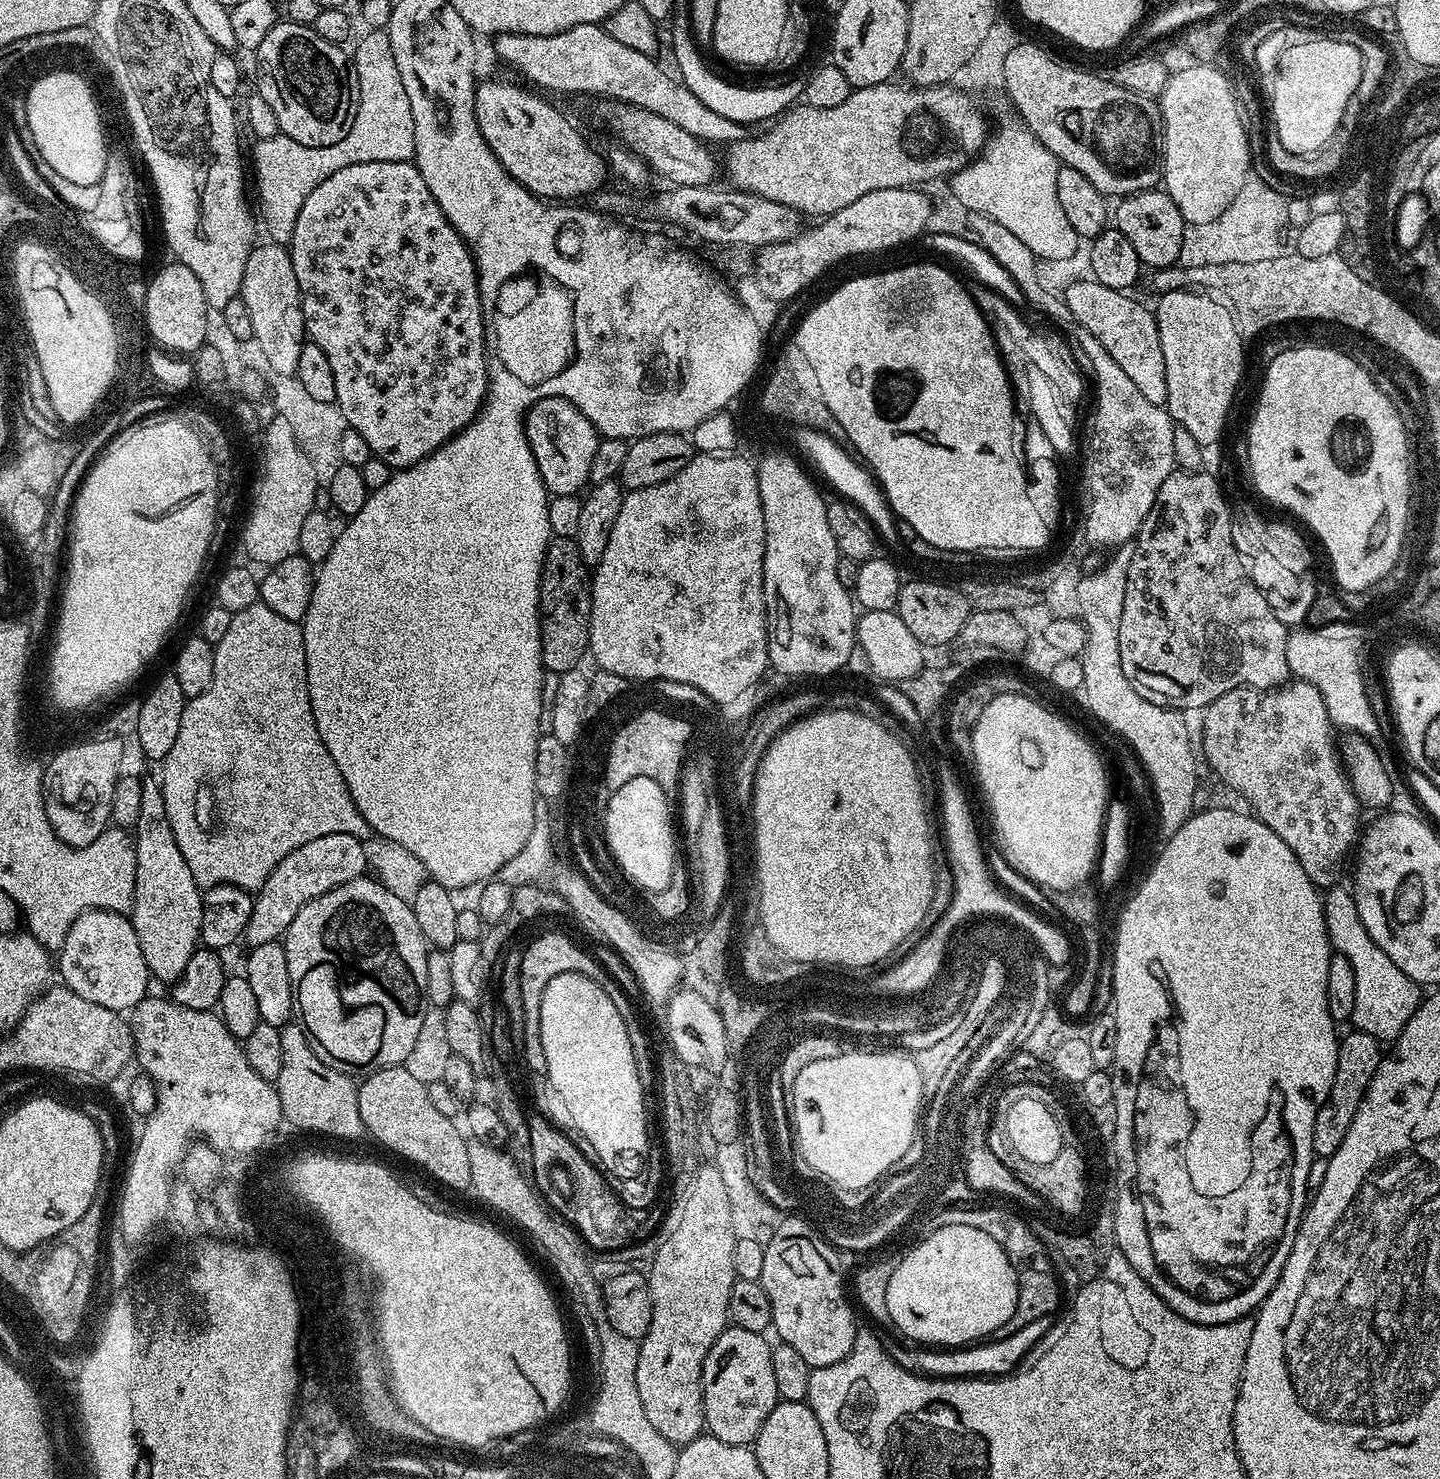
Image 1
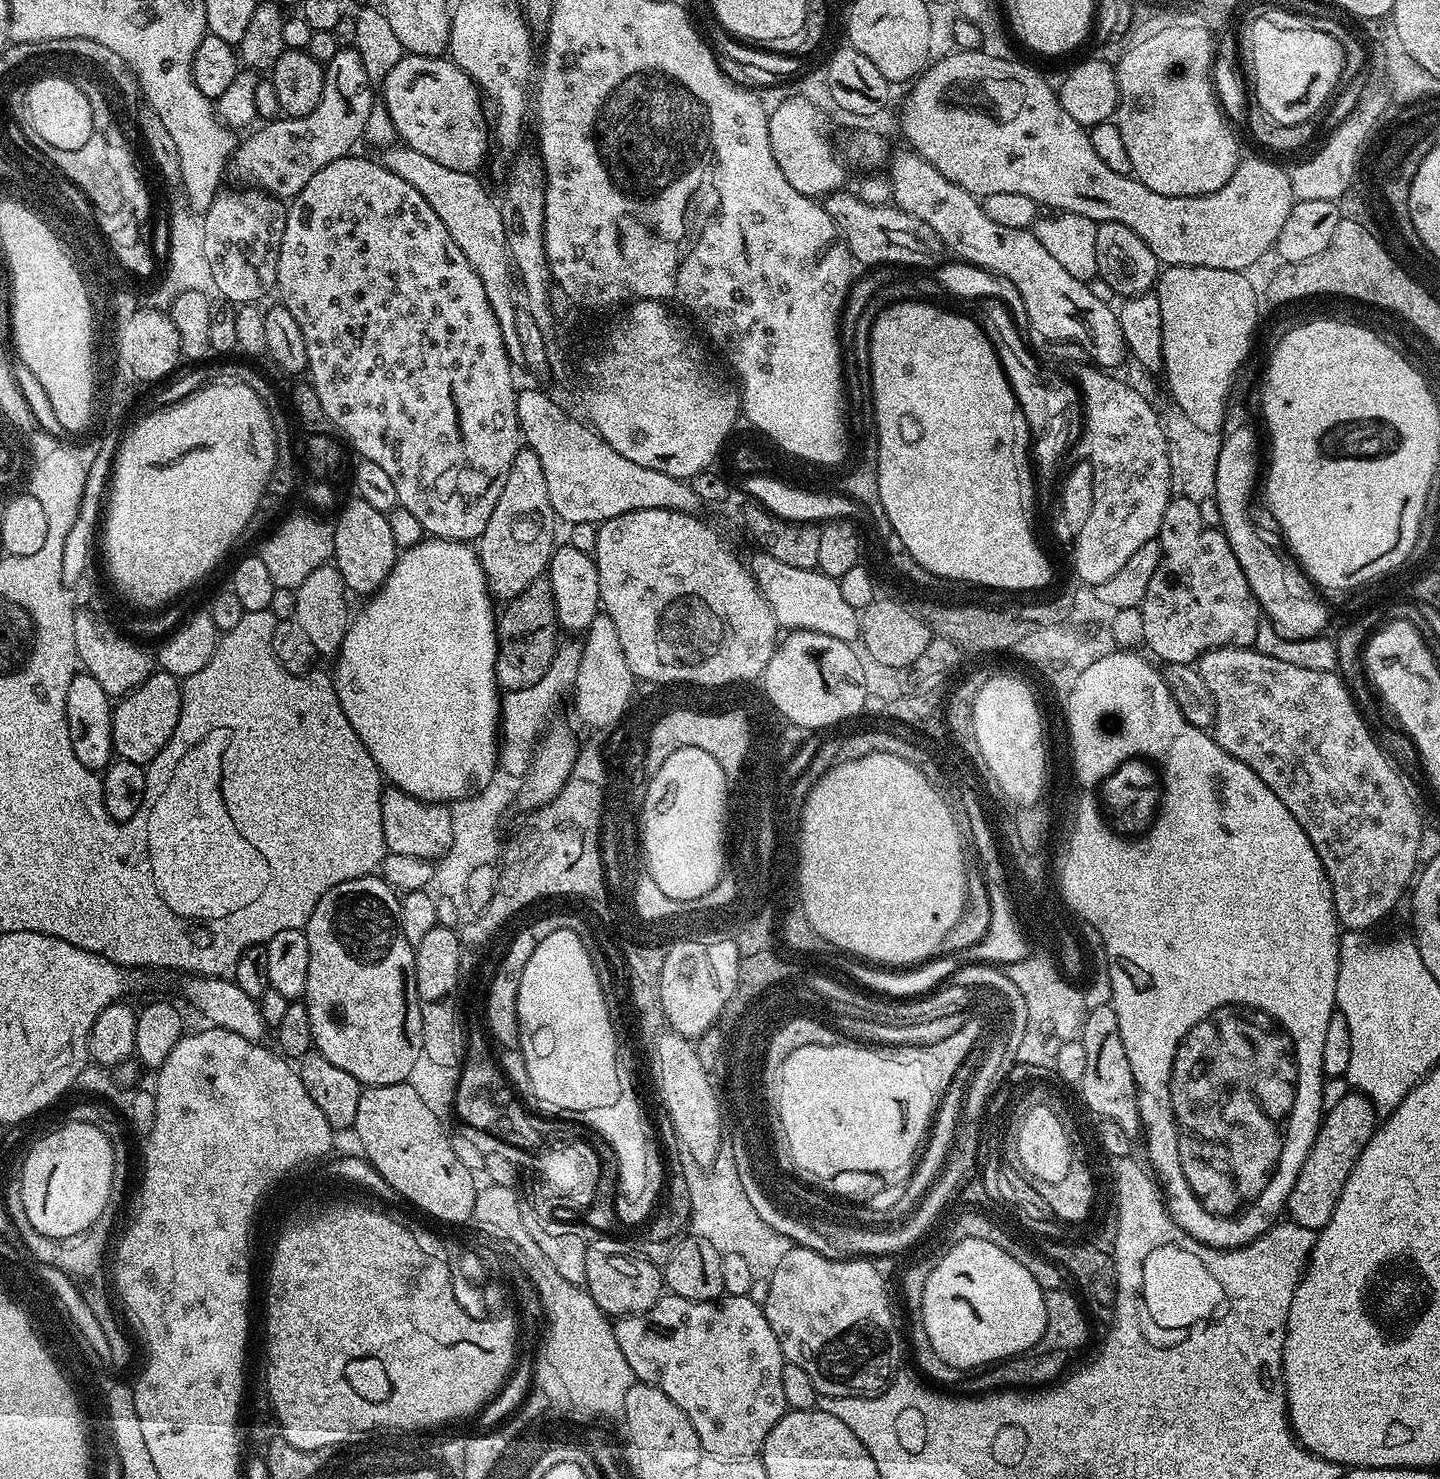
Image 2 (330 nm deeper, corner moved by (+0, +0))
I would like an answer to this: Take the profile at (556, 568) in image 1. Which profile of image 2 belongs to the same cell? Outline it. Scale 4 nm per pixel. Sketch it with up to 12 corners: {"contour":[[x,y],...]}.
{"contour":[[530,582],[496,622],[496,682],[534,686],[562,639],[552,583]]}

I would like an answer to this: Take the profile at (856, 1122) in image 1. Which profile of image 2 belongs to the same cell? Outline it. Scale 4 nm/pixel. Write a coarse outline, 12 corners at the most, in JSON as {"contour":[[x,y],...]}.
{"contour":[[978,1041],[802,1046],[774,1093],[809,1177],[896,1168]]}

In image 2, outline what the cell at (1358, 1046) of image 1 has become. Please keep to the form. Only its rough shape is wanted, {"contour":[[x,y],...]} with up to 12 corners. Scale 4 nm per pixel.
{"contour":[[1355,1090],[1323,1113],[1286,1216],[1319,1230],[1376,1133]]}

